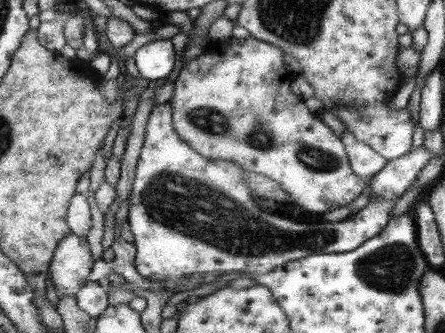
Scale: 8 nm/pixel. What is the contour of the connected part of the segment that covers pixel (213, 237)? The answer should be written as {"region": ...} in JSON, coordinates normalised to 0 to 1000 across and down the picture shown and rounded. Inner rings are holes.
{"region":[[[375,303],[342,321],[326,390],[326,423],[315,450],[288,595],[283,664],[306,745],[301,796],[315,829],[339,850],[402,847],[425,823],[456,826],[465,817],[542,817],[551,829],[596,823],[627,796],[685,775],[697,763],[784,757],[802,748],[827,715],[858,697],[890,604],[829,598],[798,646],[757,667],[712,655],[703,667],[667,667],[663,655],[596,643],[582,637],[582,625],[569,607],[566,577],[553,550],[560,517],[519,483],[463,477],[422,429],[411,426],[391,387],[384,321]]]}

